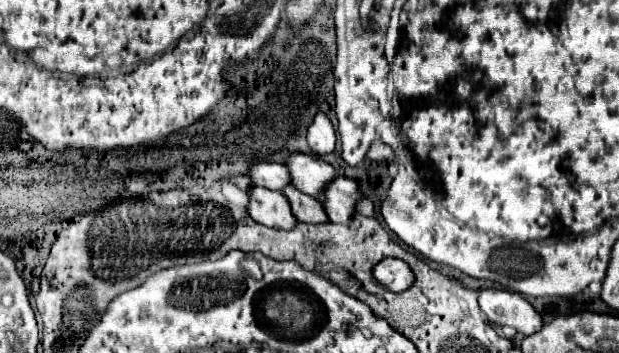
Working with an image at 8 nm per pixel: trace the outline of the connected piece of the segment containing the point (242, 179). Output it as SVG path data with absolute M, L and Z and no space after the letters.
M247 174L231 176L227 182L229 182L229 184L233 184L233 186L237 186L237 188L239 188L239 190L243 190L243 192L249 192L249 190L253 188L253 180L251 180Z

